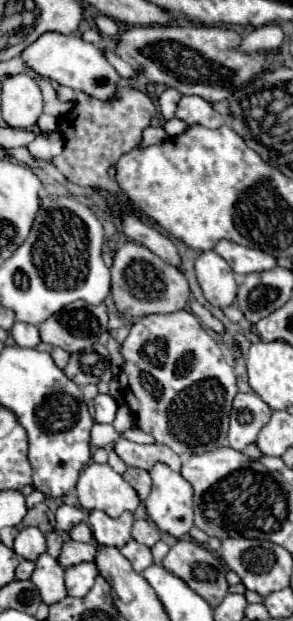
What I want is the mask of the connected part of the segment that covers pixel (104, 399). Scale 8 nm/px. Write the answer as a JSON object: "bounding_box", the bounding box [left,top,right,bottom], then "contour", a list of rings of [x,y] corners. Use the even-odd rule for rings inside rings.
{"bounding_box":[95,395,117,423],"contour":[[[97,395],[95,401],[95,421],[97,423],[113,423],[115,411],[117,411],[117,401],[109,395]]]}

